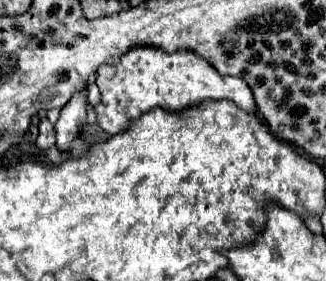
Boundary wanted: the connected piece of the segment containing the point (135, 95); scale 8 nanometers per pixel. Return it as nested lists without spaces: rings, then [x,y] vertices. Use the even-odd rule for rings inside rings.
[[[152,45],[128,49],[126,53],[122,53],[122,57],[118,57],[116,63],[106,63],[98,69],[96,85],[100,87],[102,93],[100,105],[94,107],[98,115],[98,125],[110,135],[126,131],[132,119],[140,117],[152,107],[162,107],[166,111],[180,111],[204,99],[216,99],[216,101],[230,99],[248,113],[256,111],[252,91],[242,77],[232,77],[232,75],[222,77],[208,61],[204,61],[198,53],[190,49],[186,51],[180,49],[174,53],[166,53],[164,49],[154,49]]]

